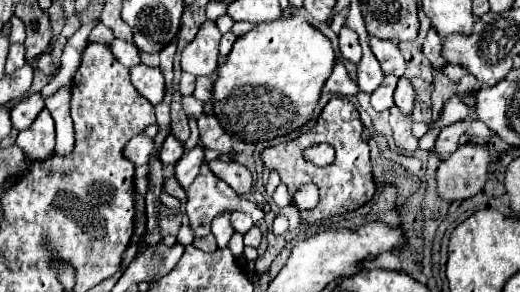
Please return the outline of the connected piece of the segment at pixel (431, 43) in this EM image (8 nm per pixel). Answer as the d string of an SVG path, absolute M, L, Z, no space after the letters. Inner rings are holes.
M431 26L427 36L425 36L425 42L423 42L423 54L431 60L433 68L443 68L447 62L443 62L441 58L441 38L437 34L437 30Z

